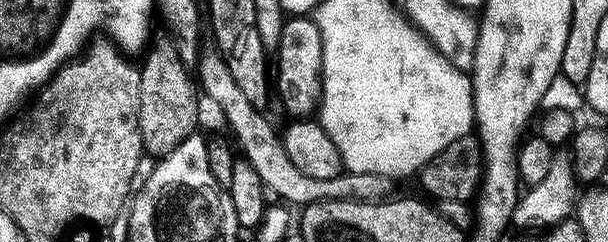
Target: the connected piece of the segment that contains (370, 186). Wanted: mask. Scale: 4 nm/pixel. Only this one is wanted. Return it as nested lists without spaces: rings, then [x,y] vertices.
[[[215,47],[207,49],[205,48],[198,57],[199,88],[202,90],[203,96],[205,93],[220,108],[225,123],[232,128],[232,133],[238,141],[243,160],[257,171],[264,185],[275,189],[283,202],[303,207],[320,201],[382,202],[395,198],[398,191],[396,190],[397,182],[386,175],[345,171],[332,179],[313,179],[310,175],[303,174],[291,162],[279,130],[276,131],[275,127],[271,125],[273,122],[261,110],[255,109],[250,103],[250,99],[246,99],[246,94],[238,88],[238,83],[234,83],[234,75],[230,75],[230,67],[226,67],[220,50]]]

